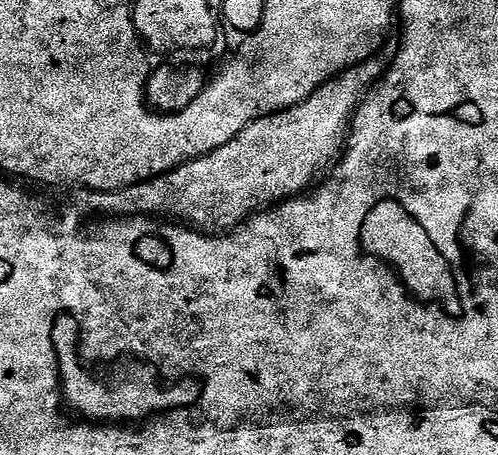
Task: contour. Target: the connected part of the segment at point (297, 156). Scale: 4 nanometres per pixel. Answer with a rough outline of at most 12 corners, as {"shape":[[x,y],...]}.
{"shape":[[346,69],[231,143],[115,193],[101,215],[229,231],[304,194],[383,76]]}

